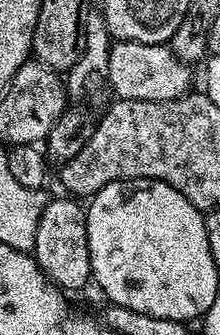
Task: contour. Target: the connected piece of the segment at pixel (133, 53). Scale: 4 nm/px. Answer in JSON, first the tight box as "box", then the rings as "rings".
{"box":[108,39,191,101],"rings":[[[127,39],[111,42],[108,53],[108,77],[111,92],[118,99],[172,101],[191,90],[190,71],[191,64],[181,63],[167,44],[137,43]]]}

